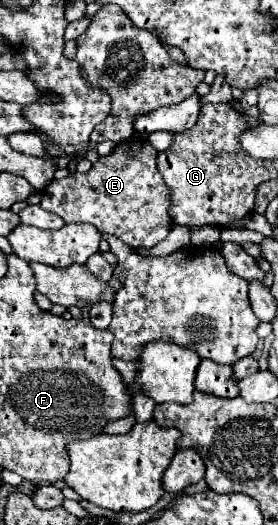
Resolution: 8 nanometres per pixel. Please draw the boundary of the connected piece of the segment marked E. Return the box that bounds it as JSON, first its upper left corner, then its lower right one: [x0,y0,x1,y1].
[41,138,173,250]

